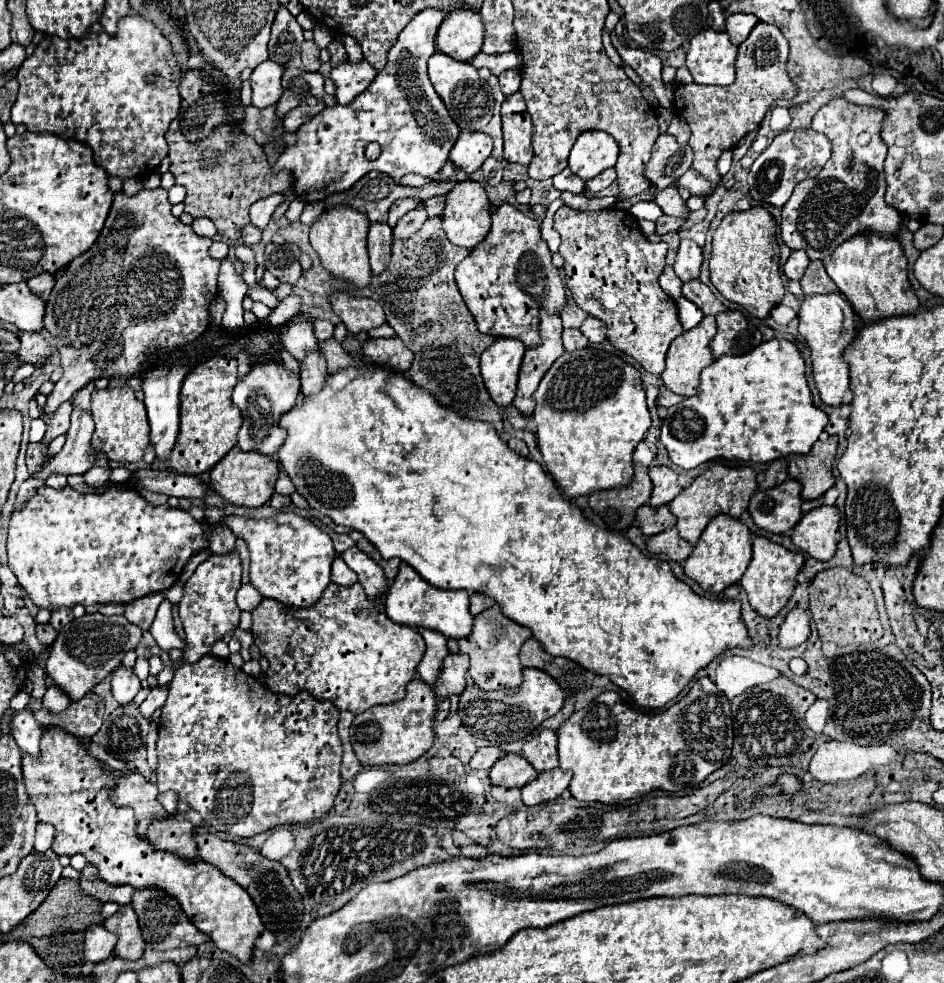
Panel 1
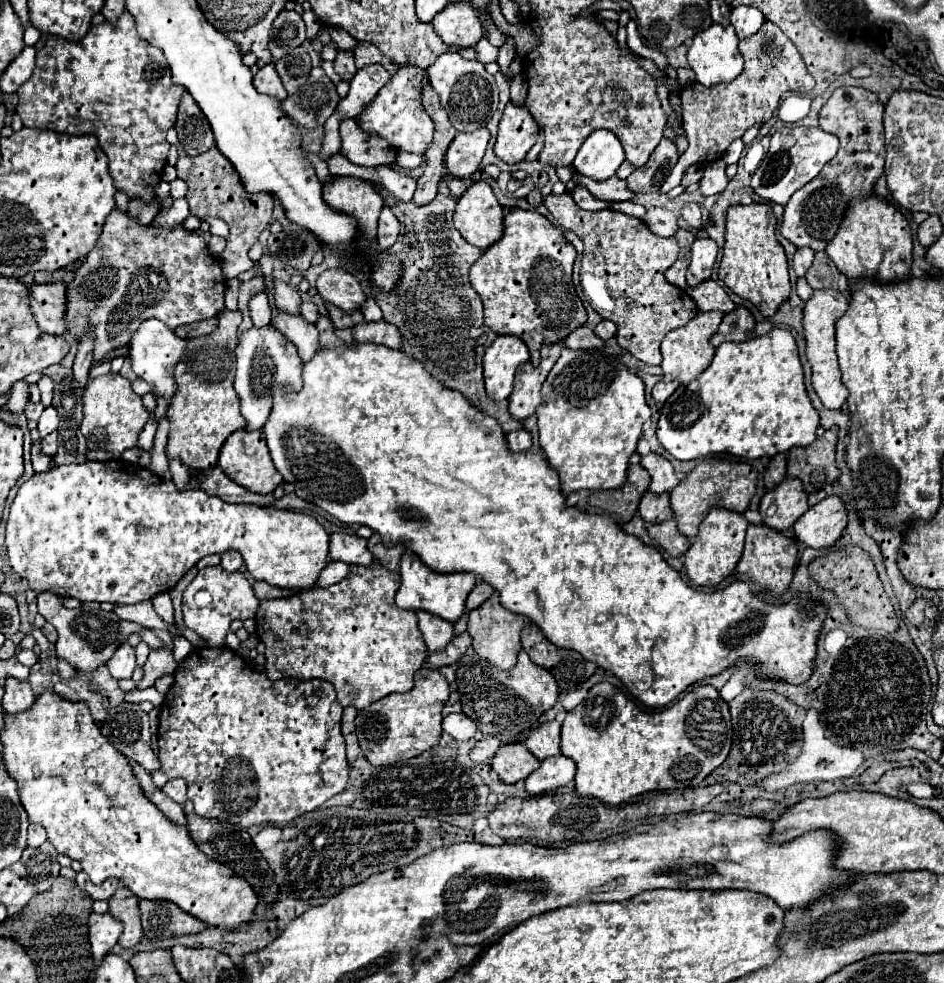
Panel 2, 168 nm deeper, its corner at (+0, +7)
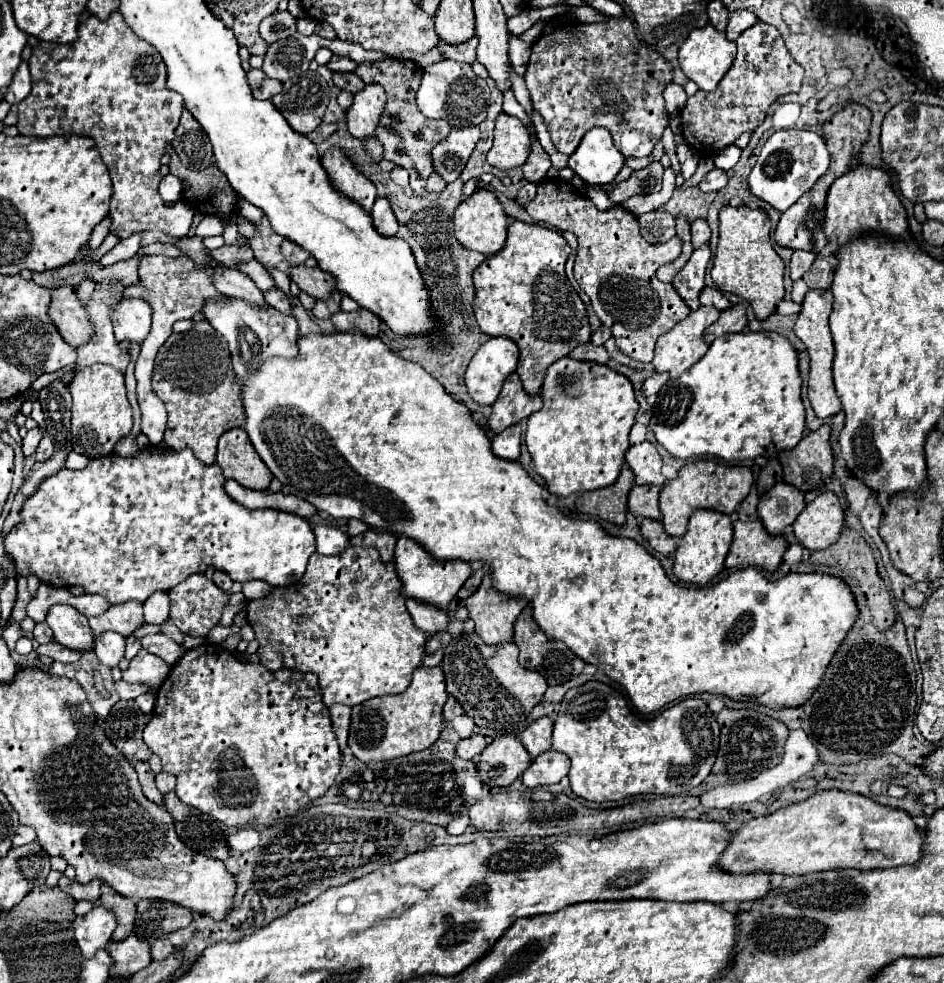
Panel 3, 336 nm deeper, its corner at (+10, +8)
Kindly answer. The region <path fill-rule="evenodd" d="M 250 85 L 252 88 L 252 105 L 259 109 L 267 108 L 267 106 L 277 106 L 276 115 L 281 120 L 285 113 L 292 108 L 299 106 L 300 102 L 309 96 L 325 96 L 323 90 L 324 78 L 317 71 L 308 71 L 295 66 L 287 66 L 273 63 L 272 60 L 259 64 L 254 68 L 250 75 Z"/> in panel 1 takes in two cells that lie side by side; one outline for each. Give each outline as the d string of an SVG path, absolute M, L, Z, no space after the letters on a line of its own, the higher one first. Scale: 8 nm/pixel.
M269 59L253 69L250 75L253 106L259 109L276 106L283 92L283 72L284 65L273 63Z
M295 66L284 68L282 75L282 95L276 104L276 115L281 120L285 113L299 106L309 96L325 96L324 78L317 71L308 71Z

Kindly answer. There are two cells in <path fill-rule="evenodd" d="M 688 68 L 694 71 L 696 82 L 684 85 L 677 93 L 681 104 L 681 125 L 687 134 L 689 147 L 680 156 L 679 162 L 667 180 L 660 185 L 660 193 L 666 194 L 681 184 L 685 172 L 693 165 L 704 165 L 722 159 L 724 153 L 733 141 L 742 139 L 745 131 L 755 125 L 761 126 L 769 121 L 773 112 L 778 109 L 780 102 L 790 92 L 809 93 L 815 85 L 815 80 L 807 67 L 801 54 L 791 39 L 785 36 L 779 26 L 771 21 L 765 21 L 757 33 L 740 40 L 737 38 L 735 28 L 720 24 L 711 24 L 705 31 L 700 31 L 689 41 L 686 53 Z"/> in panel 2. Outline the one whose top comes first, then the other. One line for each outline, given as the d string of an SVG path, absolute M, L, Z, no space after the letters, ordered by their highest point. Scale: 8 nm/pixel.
M766 20L757 33L740 40L738 48L744 60L744 69L734 81L711 87L694 82L684 85L681 91L677 89L682 109L680 123L687 134L689 147L680 156L667 180L660 185L661 194L679 186L689 167L707 166L722 159L729 145L736 139L742 139L749 127L761 126L770 120L786 94L809 93L813 89L815 80L807 71L797 47L775 23Z
M711 24L705 31L700 31L689 41L686 53L688 68L694 71L696 82L704 87L711 87L720 83L731 83L741 75L744 69L744 60L739 51L735 28L732 25L727 27L720 24Z

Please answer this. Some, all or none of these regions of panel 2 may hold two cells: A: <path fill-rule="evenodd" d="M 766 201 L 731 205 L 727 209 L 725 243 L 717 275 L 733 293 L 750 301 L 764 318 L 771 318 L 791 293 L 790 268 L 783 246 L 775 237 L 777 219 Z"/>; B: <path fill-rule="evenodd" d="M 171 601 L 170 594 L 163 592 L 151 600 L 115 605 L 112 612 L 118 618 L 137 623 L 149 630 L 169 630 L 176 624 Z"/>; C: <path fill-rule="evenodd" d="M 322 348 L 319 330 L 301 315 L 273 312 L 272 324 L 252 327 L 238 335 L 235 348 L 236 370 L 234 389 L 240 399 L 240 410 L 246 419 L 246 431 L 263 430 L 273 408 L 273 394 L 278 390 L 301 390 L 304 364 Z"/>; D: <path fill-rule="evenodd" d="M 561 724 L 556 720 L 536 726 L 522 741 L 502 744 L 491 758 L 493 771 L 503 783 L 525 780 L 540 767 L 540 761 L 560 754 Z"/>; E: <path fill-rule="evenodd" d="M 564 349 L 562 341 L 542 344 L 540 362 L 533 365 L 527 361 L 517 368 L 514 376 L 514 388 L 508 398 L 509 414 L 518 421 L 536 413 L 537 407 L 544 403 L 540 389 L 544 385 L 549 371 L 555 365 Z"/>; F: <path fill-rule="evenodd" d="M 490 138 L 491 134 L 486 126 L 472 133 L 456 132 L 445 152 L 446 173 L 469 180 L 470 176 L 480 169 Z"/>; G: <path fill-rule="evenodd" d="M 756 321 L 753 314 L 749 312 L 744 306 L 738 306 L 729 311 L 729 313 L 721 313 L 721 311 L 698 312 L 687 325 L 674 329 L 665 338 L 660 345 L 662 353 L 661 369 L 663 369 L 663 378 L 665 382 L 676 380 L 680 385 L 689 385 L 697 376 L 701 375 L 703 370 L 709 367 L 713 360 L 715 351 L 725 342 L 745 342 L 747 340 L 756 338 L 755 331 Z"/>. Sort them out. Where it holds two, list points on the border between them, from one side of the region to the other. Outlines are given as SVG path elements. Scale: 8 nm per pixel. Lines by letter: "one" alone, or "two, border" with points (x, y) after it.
A: one
B: two, border (151, 600), (157, 616), (169, 628)
C: two, border (271, 324), (292, 342), (298, 356), (304, 363)
D: two, border (522, 740), (524, 746), (539, 762)
E: one
F: one
G: two, border (724, 314), (718, 327), (709, 339), (716, 348)

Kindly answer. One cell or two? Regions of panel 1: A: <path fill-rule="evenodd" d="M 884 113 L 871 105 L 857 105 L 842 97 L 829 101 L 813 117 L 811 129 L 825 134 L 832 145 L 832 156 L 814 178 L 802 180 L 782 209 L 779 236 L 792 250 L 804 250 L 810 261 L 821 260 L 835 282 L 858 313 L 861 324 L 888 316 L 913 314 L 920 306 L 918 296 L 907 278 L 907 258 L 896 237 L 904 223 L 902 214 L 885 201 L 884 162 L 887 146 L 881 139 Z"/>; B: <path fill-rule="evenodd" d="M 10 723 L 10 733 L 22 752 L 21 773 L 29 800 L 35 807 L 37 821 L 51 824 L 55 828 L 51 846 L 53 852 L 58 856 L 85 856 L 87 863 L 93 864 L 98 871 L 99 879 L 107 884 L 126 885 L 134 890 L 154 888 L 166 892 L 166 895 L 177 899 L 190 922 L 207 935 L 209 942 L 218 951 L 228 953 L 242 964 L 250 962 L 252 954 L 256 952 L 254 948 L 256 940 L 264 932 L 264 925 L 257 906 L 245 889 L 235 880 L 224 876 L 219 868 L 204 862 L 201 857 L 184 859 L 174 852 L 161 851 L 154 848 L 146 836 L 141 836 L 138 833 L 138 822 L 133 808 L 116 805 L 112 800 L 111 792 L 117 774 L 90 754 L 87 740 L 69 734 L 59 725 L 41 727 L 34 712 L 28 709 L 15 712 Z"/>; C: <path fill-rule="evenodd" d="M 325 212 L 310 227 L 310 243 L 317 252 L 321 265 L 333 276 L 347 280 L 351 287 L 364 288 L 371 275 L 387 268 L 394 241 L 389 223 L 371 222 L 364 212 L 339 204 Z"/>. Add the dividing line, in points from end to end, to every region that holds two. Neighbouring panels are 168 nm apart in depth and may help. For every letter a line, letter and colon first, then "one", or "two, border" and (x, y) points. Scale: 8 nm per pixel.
A: two, border (895, 237), (892, 234), (885, 235), (874, 231), (857, 233), (845, 239), (821, 260)
B: two, border (44, 728), (39, 740), (38, 754), (34, 756), (22, 753)
C: two, border (371, 222), (366, 237), (366, 249), (372, 274)

